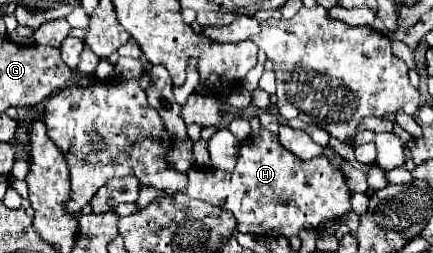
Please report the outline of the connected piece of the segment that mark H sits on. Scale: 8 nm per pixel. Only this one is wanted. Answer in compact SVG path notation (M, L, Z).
M261 129L259 137L249 137L247 141L243 141L243 153L237 159L237 167L233 173L217 169L203 171L193 167L187 175L189 175L189 187L185 193L193 199L201 199L215 207L231 211L237 217L237 231L241 233L251 233L261 237L277 237L277 235L291 237L299 235L299 231L303 229L317 229L323 221L339 219L351 211L351 193L347 189L345 177L339 167L333 167L333 163L325 155L319 155L311 161L301 161L287 149L281 149L277 137L273 137L265 129Z

